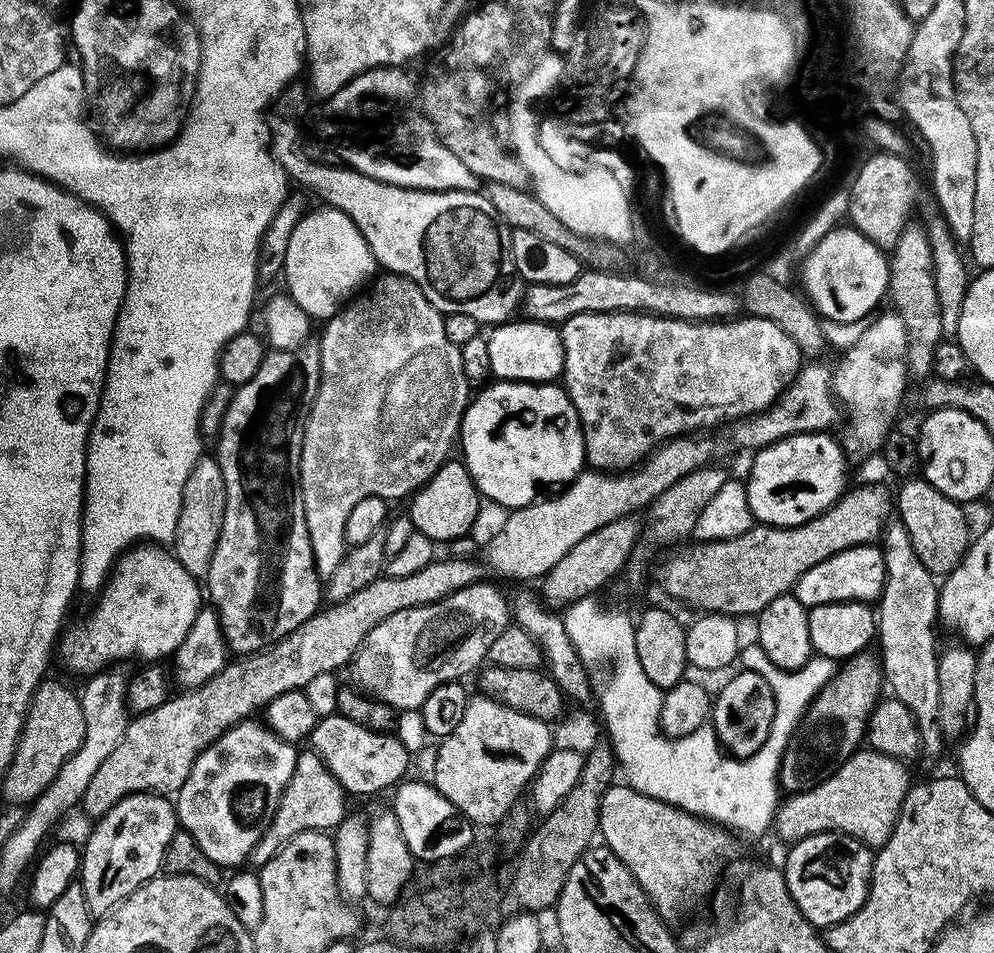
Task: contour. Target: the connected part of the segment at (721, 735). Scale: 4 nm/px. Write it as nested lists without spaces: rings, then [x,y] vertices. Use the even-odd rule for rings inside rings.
[[[740,672],[725,682],[724,689],[720,693],[715,693],[710,723],[715,739],[720,741],[720,747],[724,749],[727,755],[737,758],[753,756],[767,742],[774,722],[777,699],[777,693],[772,693],[767,678],[760,672]]]

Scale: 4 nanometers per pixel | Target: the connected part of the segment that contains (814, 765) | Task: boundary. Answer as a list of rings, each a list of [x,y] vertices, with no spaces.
[[[865,650],[853,656],[837,671],[836,675],[811,697],[810,703],[796,726],[796,731],[788,737],[788,749],[784,752],[784,761],[780,764],[780,787],[785,793],[805,792],[815,784],[820,784],[830,774],[838,771],[841,764],[847,762],[861,747],[866,736],[868,714],[876,701],[881,699],[884,673],[880,667],[879,655]]]

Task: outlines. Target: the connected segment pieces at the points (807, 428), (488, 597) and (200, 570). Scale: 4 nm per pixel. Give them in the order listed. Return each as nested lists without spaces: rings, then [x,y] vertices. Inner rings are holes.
[[[824,362],[805,363],[792,379],[791,386],[781,392],[780,397],[765,412],[757,412],[755,416],[746,416],[733,423],[731,425],[733,444],[740,448],[759,450],[775,444],[777,440],[784,440],[787,436],[828,430],[836,420],[838,404],[832,391],[833,369],[820,363]]]
[[[477,582],[466,586],[462,590],[458,590],[454,594],[450,594],[446,598],[442,598],[433,604],[426,606],[418,606],[410,610],[398,610],[398,614],[390,614],[390,618],[386,618],[386,622],[378,622],[378,626],[374,626],[374,630],[370,630],[370,634],[362,642],[362,646],[357,650],[355,657],[350,665],[350,671],[356,681],[355,687],[363,692],[365,696],[388,704],[391,708],[395,708],[397,713],[410,711],[412,709],[419,709],[426,702],[426,698],[430,698],[430,690],[438,690],[438,686],[442,686],[451,680],[459,681],[460,676],[464,676],[467,672],[475,673],[487,661],[488,651],[494,642],[494,638],[498,638],[498,634],[502,634],[502,630],[507,628],[510,623],[510,600],[506,595],[503,596],[494,585],[488,584],[489,582]]]
[[[201,455],[190,470],[190,478],[186,478],[186,486],[182,490],[176,536],[170,542],[176,560],[182,562],[182,566],[186,566],[191,576],[207,577],[208,567],[218,542],[218,534],[222,530],[222,514],[225,510],[226,482],[222,478],[222,470],[211,455]]]

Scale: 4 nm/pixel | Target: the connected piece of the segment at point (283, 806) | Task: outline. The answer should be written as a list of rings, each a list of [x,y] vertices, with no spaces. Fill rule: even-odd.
[[[311,750],[299,751],[297,764],[281,796],[280,805],[277,806],[264,836],[253,848],[251,863],[263,866],[266,862],[270,862],[270,858],[278,854],[281,844],[303,832],[337,829],[346,817],[344,800],[346,801],[344,787],[330,774],[328,767],[321,762],[320,756]]]

